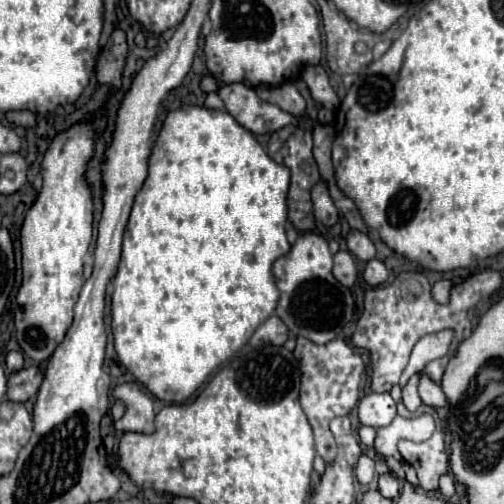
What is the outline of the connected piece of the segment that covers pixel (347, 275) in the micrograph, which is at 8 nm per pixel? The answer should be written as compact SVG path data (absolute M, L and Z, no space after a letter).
M338 251L334 255L334 269L332 269L334 277L346 285L346 287L352 287L356 277L358 277L358 271L356 271L356 265L354 265L354 259L348 251Z

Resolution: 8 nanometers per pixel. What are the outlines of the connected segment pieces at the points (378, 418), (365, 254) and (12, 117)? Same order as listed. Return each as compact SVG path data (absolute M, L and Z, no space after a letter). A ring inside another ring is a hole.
M370 393L358 403L358 419L362 425L382 427L390 425L396 417L396 403L390 393Z
M350 231L346 237L346 243L348 243L350 253L354 253L360 261L368 261L376 255L376 249L374 249L372 241L368 239L368 235L364 235L360 231Z
M8 111L6 119L14 125L22 125L22 127L32 127L36 123L34 113L30 113L30 111Z

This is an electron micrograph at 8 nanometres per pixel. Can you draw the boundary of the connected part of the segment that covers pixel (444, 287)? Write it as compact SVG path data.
M440 279L434 283L432 287L432 297L434 301L438 301L440 305L446 305L446 301L450 301L450 289L454 287L452 279Z

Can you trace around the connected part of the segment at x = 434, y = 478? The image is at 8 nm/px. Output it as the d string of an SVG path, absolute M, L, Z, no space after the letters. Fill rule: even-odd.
M398 403L398 415L404 417L416 417L422 413L430 413L436 419L436 431L434 435L424 443L412 443L412 441L400 441L398 451L404 461L408 461L418 475L418 483L424 491L438 489L438 477L448 471L448 451L444 445L444 433L440 427L440 419L436 411L428 405L418 407L416 413L410 413L404 403Z

